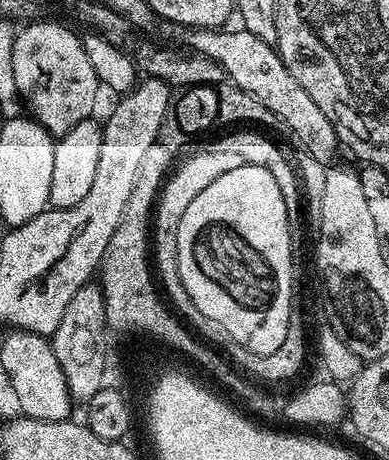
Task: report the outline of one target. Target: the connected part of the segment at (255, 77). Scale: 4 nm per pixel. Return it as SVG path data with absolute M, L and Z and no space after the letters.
M229 28L198 29L196 38L188 38L187 49L206 56L219 63L227 79L250 92L256 99L274 112L277 119L288 126L305 153L313 156L315 163L331 163L336 150L339 149L339 138L334 132L333 125L327 120L318 104L307 95L302 84L290 75L284 61L275 47L255 36L254 33L243 28L228 30Z

